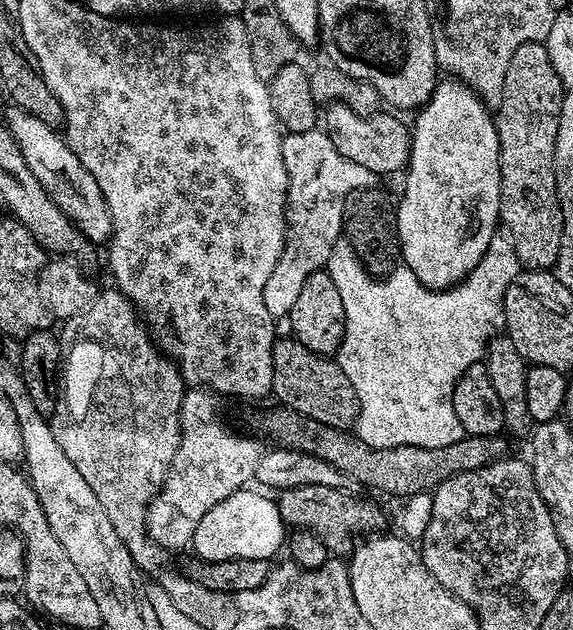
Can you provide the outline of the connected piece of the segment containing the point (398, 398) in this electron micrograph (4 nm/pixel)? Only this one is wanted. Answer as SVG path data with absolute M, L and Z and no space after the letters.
M493 238L490 248L486 248L486 256L478 260L476 267L461 282L446 290L428 289L413 271L396 274L392 282L376 286L376 282L368 282L368 278L356 270L356 262L352 262L348 246L337 242L330 252L326 269L334 280L334 288L338 288L338 296L342 296L344 339L338 351L338 361L360 405L360 413L354 423L356 437L374 448L391 450L399 446L442 448L465 437L462 424L454 412L452 393L462 372L481 361L490 343L505 329L504 297L511 282L522 270L511 238Z

